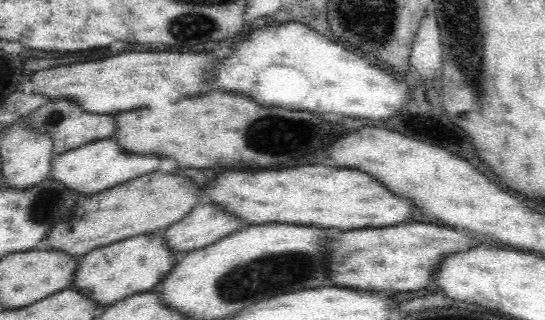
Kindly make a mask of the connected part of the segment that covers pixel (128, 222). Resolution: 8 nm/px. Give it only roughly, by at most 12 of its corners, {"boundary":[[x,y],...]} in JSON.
{"boundary":[[153,171],[79,194],[40,246],[80,258],[199,204],[191,177]]}

